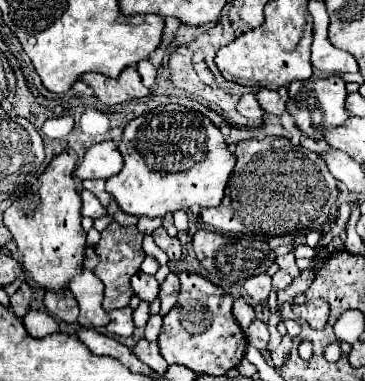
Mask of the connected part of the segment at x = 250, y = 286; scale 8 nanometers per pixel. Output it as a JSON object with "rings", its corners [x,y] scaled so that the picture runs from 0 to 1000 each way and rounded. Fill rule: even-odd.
{"rings":[[[737,719],[688,724],[682,735],[671,735],[666,756],[671,756],[671,766],[677,766],[693,787],[704,787],[704,793],[732,787],[732,777],[737,777],[737,766],[742,766],[742,724],[737,724]]]}

